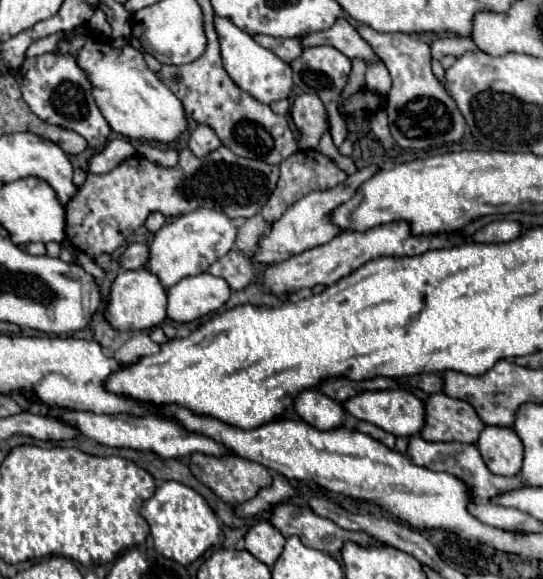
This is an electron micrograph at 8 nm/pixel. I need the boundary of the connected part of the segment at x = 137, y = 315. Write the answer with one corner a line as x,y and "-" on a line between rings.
136,269
136,271
122,271
116,281
112,283
112,293
106,309
106,319
114,329
120,331
148,331
162,321
166,321
166,289
162,287
160,279
148,271
148,269

